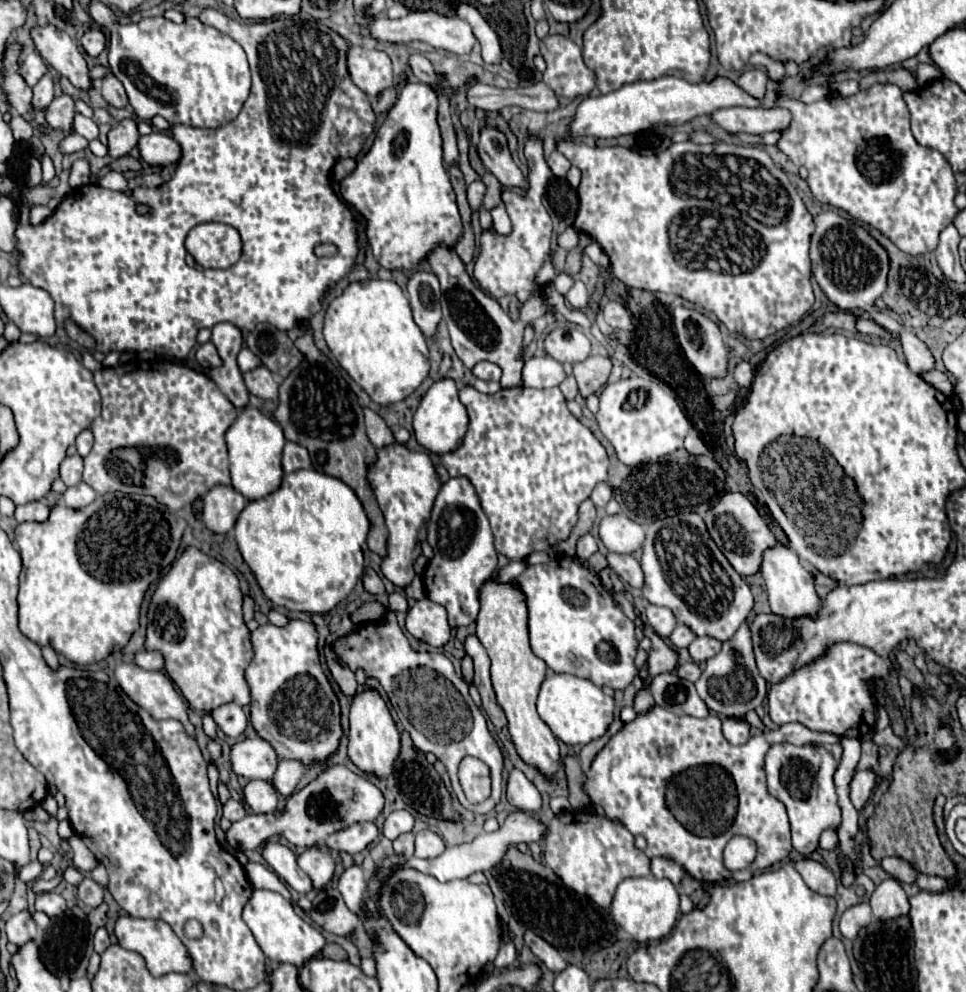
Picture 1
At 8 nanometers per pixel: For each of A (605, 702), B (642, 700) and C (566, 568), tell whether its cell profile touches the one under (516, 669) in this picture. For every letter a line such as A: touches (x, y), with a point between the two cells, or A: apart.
A: touches (537, 710)
B: apart
C: touches (527, 626)

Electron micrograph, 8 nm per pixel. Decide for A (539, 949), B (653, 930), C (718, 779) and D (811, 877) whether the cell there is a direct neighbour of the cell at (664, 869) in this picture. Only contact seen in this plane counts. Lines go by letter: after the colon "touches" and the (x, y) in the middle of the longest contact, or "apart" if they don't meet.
A: apart
B: touches (666, 878)
C: touches (673, 859)
D: apart

